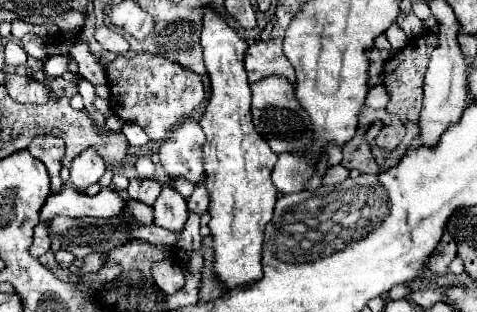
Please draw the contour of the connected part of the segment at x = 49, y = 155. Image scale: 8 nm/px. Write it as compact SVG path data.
M37 136L31 142L29 152L47 166L49 176L51 176L51 192L61 190L59 172L61 172L61 158L65 154L65 142L57 136Z

